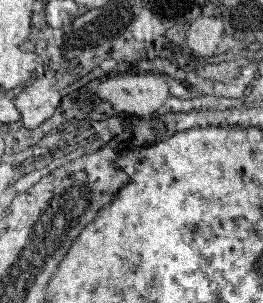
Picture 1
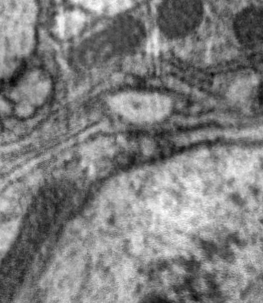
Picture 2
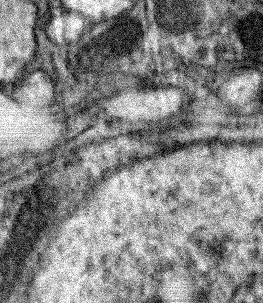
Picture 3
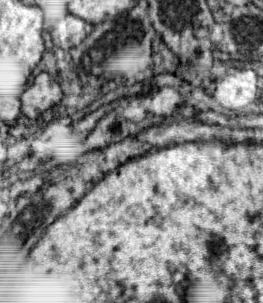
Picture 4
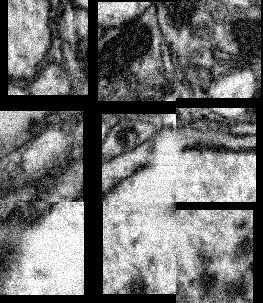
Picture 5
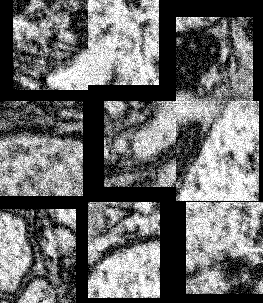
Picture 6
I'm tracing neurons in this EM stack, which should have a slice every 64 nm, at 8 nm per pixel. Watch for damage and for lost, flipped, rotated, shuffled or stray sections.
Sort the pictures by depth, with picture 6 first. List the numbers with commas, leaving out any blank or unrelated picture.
6, 5, 4, 3, 2, 1

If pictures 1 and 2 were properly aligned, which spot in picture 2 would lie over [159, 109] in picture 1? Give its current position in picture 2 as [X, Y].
[163, 124]

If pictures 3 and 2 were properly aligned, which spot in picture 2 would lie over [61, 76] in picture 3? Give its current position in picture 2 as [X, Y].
[63, 73]

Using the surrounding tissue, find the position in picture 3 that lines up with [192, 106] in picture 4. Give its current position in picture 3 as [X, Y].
[196, 105]

